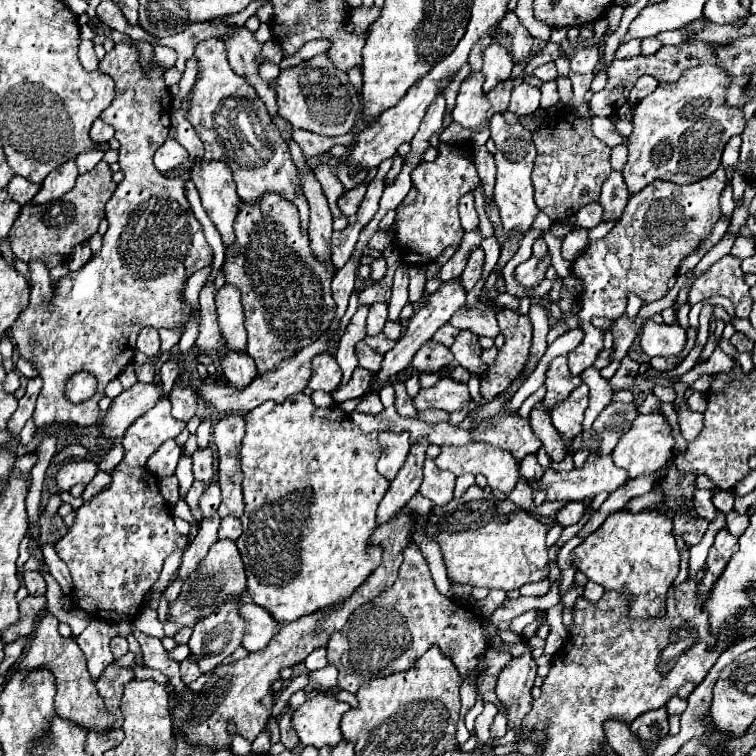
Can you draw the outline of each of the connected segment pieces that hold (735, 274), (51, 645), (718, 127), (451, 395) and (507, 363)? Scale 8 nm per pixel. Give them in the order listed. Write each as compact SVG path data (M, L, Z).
M725 255L697 277L689 291L689 305L703 303L713 295L725 295L733 303L735 315L749 315L753 299L749 285L743 281L741 261L737 257Z
M47 613L39 621L27 653L19 661L19 671L21 673L29 673L39 665L47 665L53 671L55 679L57 679L57 715L63 717L63 719L71 719L73 723L77 723L77 725L81 725L85 729L101 729L101 731L105 731L105 729L109 729L113 725L115 717L107 713L103 697L99 697L95 681L87 671L85 655L79 649L77 641L71 639L71 637L69 639L61 637L57 627L59 627L59 621L51 613Z
M697 65L685 69L685 75L673 83L659 83L659 87L637 103L633 115L633 133L629 145L629 161L623 169L625 183L631 193L639 193L655 179L671 181L677 185L689 185L709 177L721 165L721 153L733 135L741 135L745 127L743 109L727 105L727 87L731 77L717 65Z
M441 377L433 387L419 389L419 393L413 399L413 405L417 411L435 407L435 409L445 409L453 413L467 401L471 401L471 397L465 383L453 381L451 377Z
M511 309L505 311L497 311L497 321L501 327L501 333L505 335L505 345L499 349L497 359L493 361L493 365L487 365L485 375L481 379L481 397L491 403L495 397L499 397L501 393L505 393L511 383L525 371L525 363L529 359L529 351L531 351L531 337L533 337L533 329L531 329L531 321L529 319L521 319L521 315L517 315Z

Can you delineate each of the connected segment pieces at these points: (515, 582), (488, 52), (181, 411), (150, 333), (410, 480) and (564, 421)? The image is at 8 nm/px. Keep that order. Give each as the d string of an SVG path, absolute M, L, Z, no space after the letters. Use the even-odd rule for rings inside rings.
M477 485L469 487L459 499L451 499L441 507L435 505L427 517L425 535L439 543L443 563L447 567L447 577L451 583L459 583L459 585L467 583L471 587L509 591L509 589L519 589L525 583L541 581L543 577L549 575L549 555L547 555L549 549L545 547L547 527L541 521L537 521L531 513L519 509L509 499L501 501L495 495L485 497L485 491Z
M491 43L485 49L485 63L483 63L485 83L483 83L483 89L489 91L497 83L509 79L511 77L511 69L513 69L513 57L511 57L511 53L503 45Z
M175 385L169 393L169 401L173 405L171 415L181 421L189 421L197 409L197 391L185 385Z
M145 327L139 333L139 337L137 337L137 351L141 351L141 353L145 353L145 355L151 357L151 355L157 355L159 353L159 347L161 347L161 343L159 343L157 329Z
M421 439L417 445L411 447L407 463L401 467L399 475L391 483L391 487L385 493L383 501L379 503L377 525L383 525L389 519L393 519L407 505L407 501L419 491L419 485L423 481L425 449L427 449L427 441L425 439Z
M579 385L569 399L559 403L555 411L551 411L551 421L553 427L567 437L569 441L575 439L581 433L581 423L583 423L583 413L587 409L587 399L589 399L589 387Z

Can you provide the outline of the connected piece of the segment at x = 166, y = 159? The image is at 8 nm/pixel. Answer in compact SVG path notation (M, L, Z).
M167 139L157 151L155 151L155 157L153 157L153 163L155 167L167 175L173 167L185 163L189 159L189 153L175 141L175 139Z

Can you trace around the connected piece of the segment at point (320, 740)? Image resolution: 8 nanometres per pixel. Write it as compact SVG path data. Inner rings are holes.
M335 695L307 697L305 703L291 715L291 725L303 745L317 749L331 745L335 747L343 737L339 721L351 707L335 699Z

